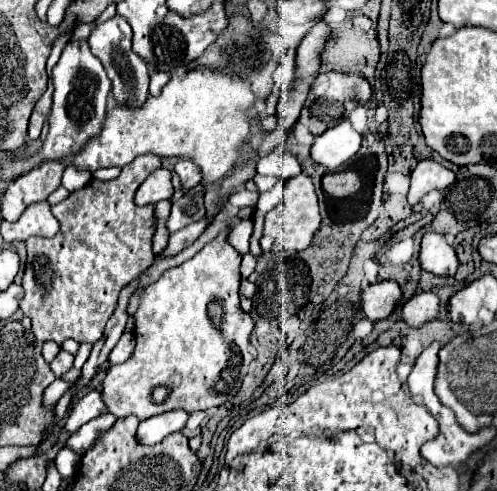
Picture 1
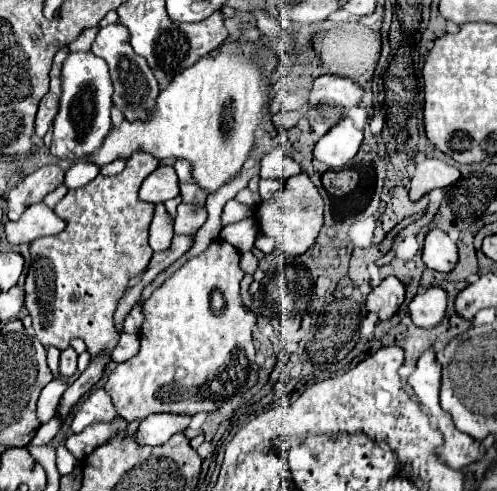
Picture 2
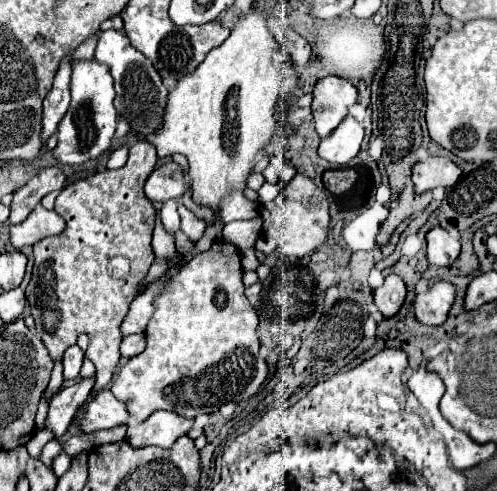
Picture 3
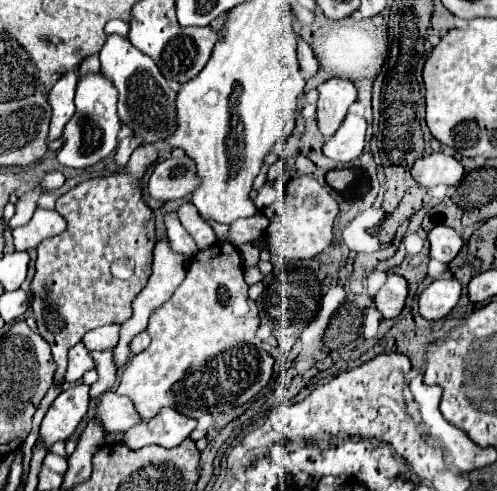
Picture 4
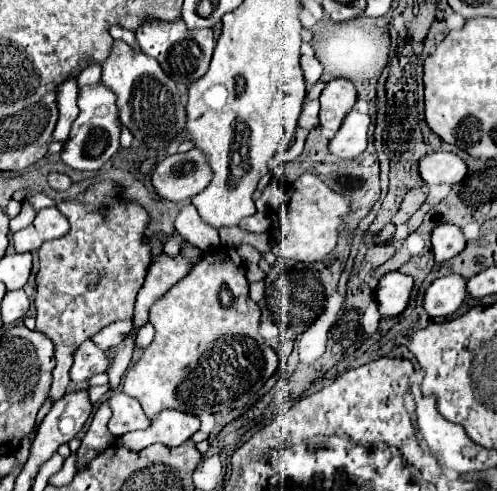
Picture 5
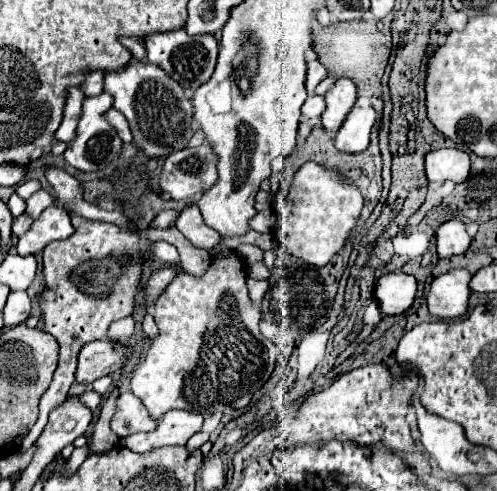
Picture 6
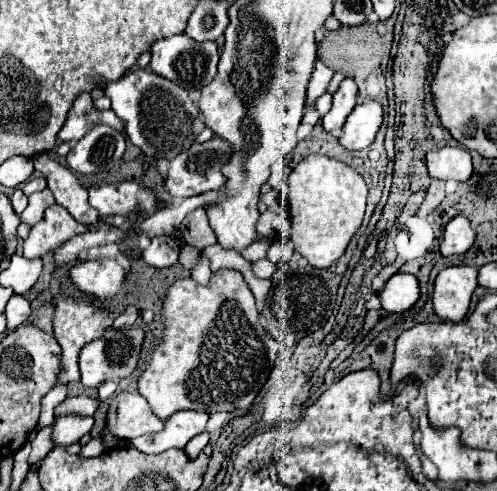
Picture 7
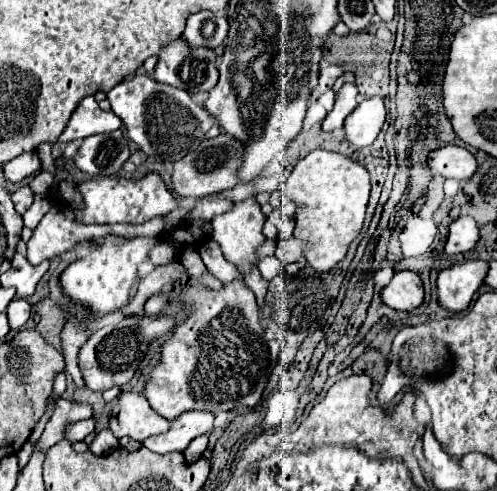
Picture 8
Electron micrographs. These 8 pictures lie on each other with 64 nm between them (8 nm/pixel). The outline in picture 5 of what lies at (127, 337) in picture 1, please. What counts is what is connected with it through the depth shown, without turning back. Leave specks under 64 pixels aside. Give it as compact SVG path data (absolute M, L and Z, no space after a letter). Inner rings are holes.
M146 324L136 334L136 348L148 348L148 344L152 342L152 338L154 338L154 330L152 330L150 324Z

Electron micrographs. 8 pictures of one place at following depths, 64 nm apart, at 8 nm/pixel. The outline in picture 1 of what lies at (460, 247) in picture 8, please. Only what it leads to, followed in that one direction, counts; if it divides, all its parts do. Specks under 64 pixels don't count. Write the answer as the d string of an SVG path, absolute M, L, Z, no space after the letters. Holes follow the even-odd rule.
M436 232L424 234L418 260L422 270L436 276L454 276L458 268L458 258L454 248L446 242L442 234L436 234Z

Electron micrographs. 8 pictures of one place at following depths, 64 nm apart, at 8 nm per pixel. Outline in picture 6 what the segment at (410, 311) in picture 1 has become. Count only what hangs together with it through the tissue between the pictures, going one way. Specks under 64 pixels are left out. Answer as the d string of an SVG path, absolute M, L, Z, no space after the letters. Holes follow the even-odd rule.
M450 270L442 276L436 276L426 296L428 312L438 320L454 320L464 316L470 298L470 278L472 274L466 270Z

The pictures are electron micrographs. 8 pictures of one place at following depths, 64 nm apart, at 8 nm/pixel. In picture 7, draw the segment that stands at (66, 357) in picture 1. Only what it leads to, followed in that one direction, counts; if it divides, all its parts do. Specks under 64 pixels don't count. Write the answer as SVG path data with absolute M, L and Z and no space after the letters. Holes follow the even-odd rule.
M108 328L106 334L90 344L86 344L80 352L80 382L84 386L98 388L104 380L122 380L128 378L138 362L138 354L142 348L144 340L144 330L142 328L128 328L128 330L114 330Z

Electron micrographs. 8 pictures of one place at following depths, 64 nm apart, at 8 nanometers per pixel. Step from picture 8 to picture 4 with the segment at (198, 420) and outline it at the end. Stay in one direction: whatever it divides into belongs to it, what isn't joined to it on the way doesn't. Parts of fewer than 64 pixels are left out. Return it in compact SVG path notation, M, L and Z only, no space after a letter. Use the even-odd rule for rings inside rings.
M162 408L154 418L142 424L136 424L136 428L128 430L124 434L124 444L128 444L128 448L132 450L138 450L150 444L174 448L184 438L188 438L194 428L196 428L196 420L172 408Z

